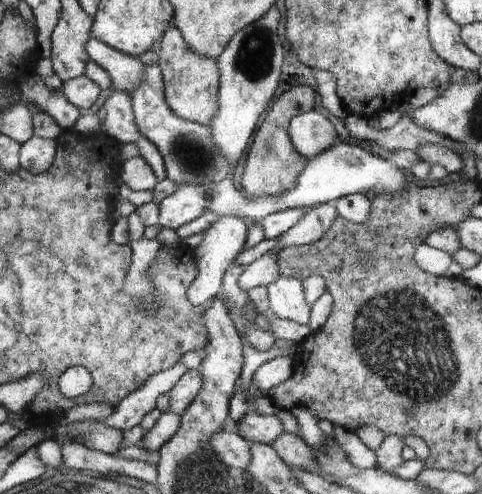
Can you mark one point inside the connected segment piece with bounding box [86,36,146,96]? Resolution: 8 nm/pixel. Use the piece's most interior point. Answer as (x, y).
(128, 73)

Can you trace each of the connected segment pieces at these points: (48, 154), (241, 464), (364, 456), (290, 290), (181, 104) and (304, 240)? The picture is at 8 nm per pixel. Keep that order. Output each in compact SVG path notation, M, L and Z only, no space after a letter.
M34 136L20 147L20 166L34 175L45 174L57 162L58 151L56 139Z
M227 428L210 436L210 447L227 466L247 470L250 464L250 445L245 438Z
M333 425L332 438L335 439L338 447L343 451L346 460L355 468L367 470L376 466L375 451L369 450L369 448L353 434L353 431Z
M278 277L275 282L266 286L269 312L280 319L293 321L298 325L307 325L310 306L304 299L304 294L297 279Z
M175 24L166 30L157 51L158 64L162 68L166 82L166 97L170 107L184 119L207 127L218 114L220 72L216 59L197 54Z
M323 203L320 205L315 205L308 213L305 213L302 216L302 219L299 222L295 223L295 226L288 228L281 236L280 241L278 242L278 246L273 249L277 249L278 247L284 246L287 247L289 245L310 245L314 242L317 242L319 239L323 238L323 235L329 230L329 227L332 225L332 222L337 218L338 214L336 210L329 204Z

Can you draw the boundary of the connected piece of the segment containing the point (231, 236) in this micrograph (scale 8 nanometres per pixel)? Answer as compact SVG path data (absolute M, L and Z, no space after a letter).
M223 215L204 231L197 248L194 248L198 276L194 278L189 290L190 301L197 307L204 307L217 295L222 294L221 277L225 269L233 265L238 254L245 248L249 224L243 218Z

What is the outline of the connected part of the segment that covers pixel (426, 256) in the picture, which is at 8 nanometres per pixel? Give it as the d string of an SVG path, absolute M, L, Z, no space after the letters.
M421 243L414 252L416 265L420 269L438 277L461 279L463 268L448 253Z

